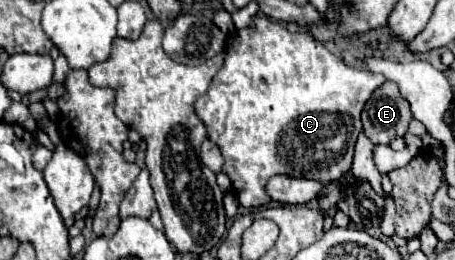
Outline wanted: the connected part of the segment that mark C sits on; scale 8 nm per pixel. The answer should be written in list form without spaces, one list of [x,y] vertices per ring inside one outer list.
[[[256,16],[254,18],[254,26],[250,28],[244,28],[244,30],[234,30],[232,34],[228,34],[228,40],[226,40],[226,50],[228,50],[228,56],[224,60],[224,66],[220,68],[220,72],[212,78],[212,84],[210,88],[196,100],[196,114],[198,118],[206,124],[206,130],[208,130],[208,138],[214,140],[220,150],[222,150],[222,156],[224,156],[224,166],[222,166],[222,172],[228,174],[228,178],[232,180],[232,192],[234,196],[238,198],[238,202],[244,206],[244,208],[258,208],[258,206],[264,206],[266,202],[270,202],[270,196],[266,196],[266,190],[262,188],[262,184],[266,184],[266,180],[270,180],[270,176],[276,176],[276,174],[288,174],[288,176],[294,176],[294,178],[310,178],[310,180],[318,180],[318,182],[330,182],[330,180],[338,180],[342,178],[350,166],[352,166],[352,156],[354,156],[354,144],[356,144],[356,138],[358,134],[362,132],[362,122],[360,122],[360,112],[366,104],[366,100],[372,96],[372,92],[382,86],[386,82],[386,78],[382,74],[374,74],[374,72],[368,72],[368,70],[356,70],[356,68],[350,68],[342,62],[342,58],[334,56],[332,52],[328,52],[312,34],[310,30],[306,32],[288,32],[286,26],[278,24],[278,22],[272,22],[268,16]]]

